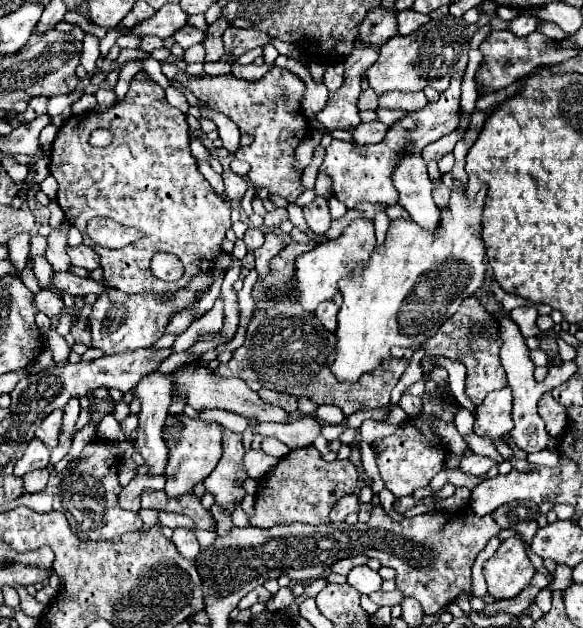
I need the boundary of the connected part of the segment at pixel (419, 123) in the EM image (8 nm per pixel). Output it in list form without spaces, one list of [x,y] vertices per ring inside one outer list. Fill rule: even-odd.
[[[457,73],[451,79],[451,85],[441,93],[439,101],[429,103],[425,109],[407,113],[403,119],[395,121],[389,125],[385,139],[375,145],[357,145],[357,143],[347,143],[333,139],[331,145],[326,147],[324,160],[319,167],[319,172],[329,175],[333,181],[333,195],[345,203],[347,209],[355,209],[359,203],[387,203],[395,205],[399,195],[395,187],[391,185],[391,175],[399,161],[405,157],[407,151],[421,153],[425,145],[431,141],[441,139],[443,135],[453,133],[459,127],[459,101],[461,101],[461,83],[463,83],[463,73]]]

